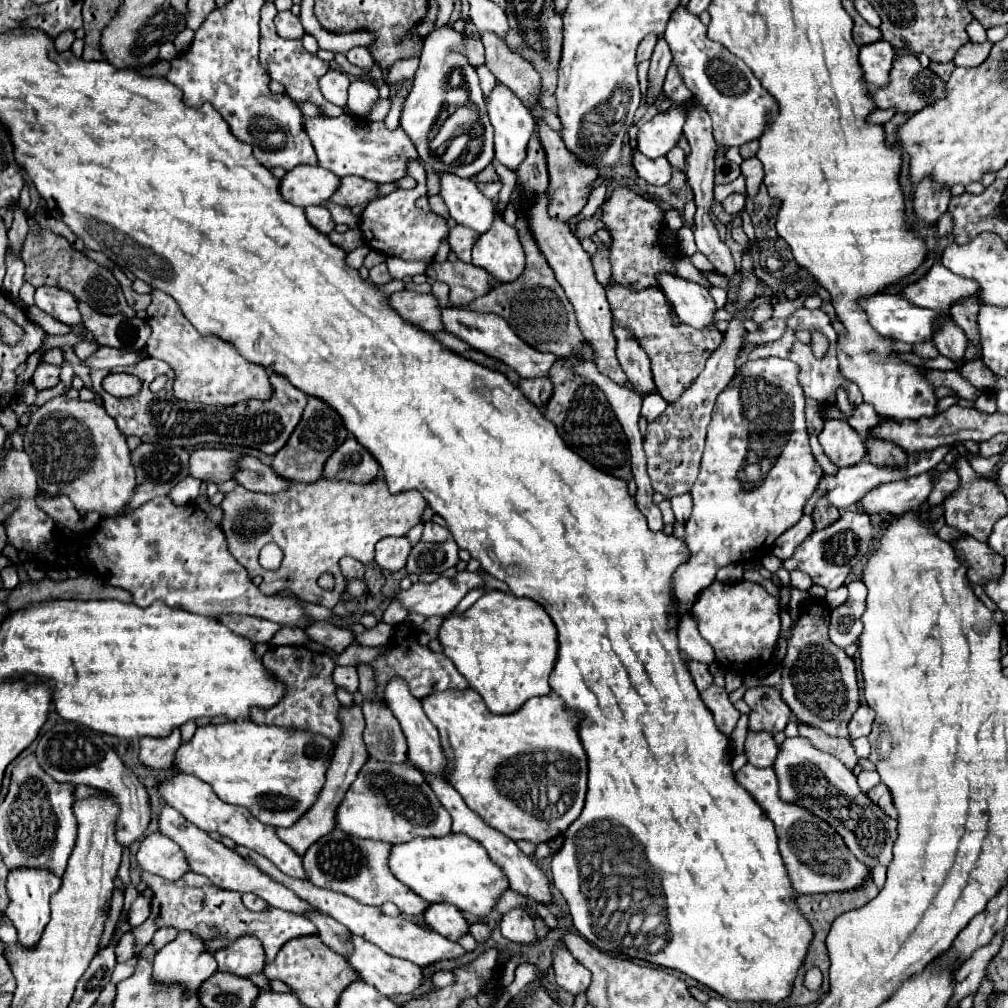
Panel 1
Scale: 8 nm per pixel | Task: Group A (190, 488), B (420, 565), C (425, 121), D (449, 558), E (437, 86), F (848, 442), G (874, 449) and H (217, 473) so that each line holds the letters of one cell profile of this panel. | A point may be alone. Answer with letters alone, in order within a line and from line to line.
A
B D
C E
F
G
H

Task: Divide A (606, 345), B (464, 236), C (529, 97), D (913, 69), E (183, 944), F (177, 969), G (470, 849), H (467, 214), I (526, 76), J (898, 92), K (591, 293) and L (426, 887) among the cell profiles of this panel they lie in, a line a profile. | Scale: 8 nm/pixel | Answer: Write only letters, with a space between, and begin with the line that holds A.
A K
B
C I
D J
E F
G L
H

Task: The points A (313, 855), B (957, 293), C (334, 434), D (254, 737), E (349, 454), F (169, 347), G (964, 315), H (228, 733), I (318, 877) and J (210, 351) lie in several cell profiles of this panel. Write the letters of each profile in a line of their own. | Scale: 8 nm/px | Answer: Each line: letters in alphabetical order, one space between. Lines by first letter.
A I
B
C
D H
E
F J
G

